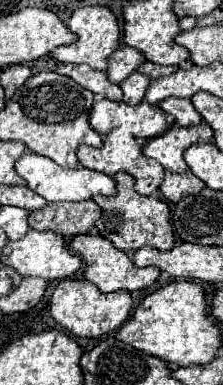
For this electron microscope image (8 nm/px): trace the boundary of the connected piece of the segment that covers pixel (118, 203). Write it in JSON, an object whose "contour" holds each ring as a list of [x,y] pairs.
{"contour":[[[119,172],[113,178],[117,182],[117,194],[93,198],[103,208],[103,216],[97,222],[99,234],[109,238],[115,248],[125,250],[125,252],[135,252],[143,246],[151,246],[157,250],[171,250],[175,246],[175,234],[169,222],[169,212],[171,212],[169,206],[163,200],[157,200],[153,196],[137,194],[133,176]]]}

